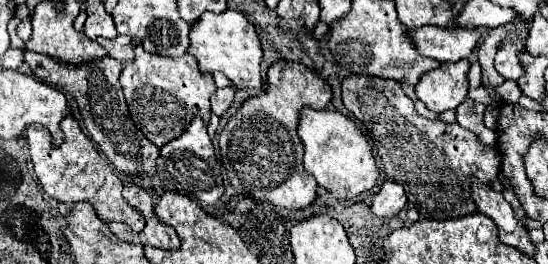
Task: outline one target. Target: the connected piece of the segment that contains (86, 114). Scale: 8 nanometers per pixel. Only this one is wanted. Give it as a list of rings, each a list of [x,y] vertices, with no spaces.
[[[25,50],[25,64],[33,70],[37,78],[75,98],[89,138],[97,144],[97,148],[107,156],[107,160],[115,166],[119,174],[125,174],[129,178],[157,174],[159,148],[153,146],[153,142],[149,142],[129,118],[129,110],[119,84],[119,74],[123,68],[121,62],[107,56],[83,66],[59,66],[53,58],[47,58],[45,54]]]

